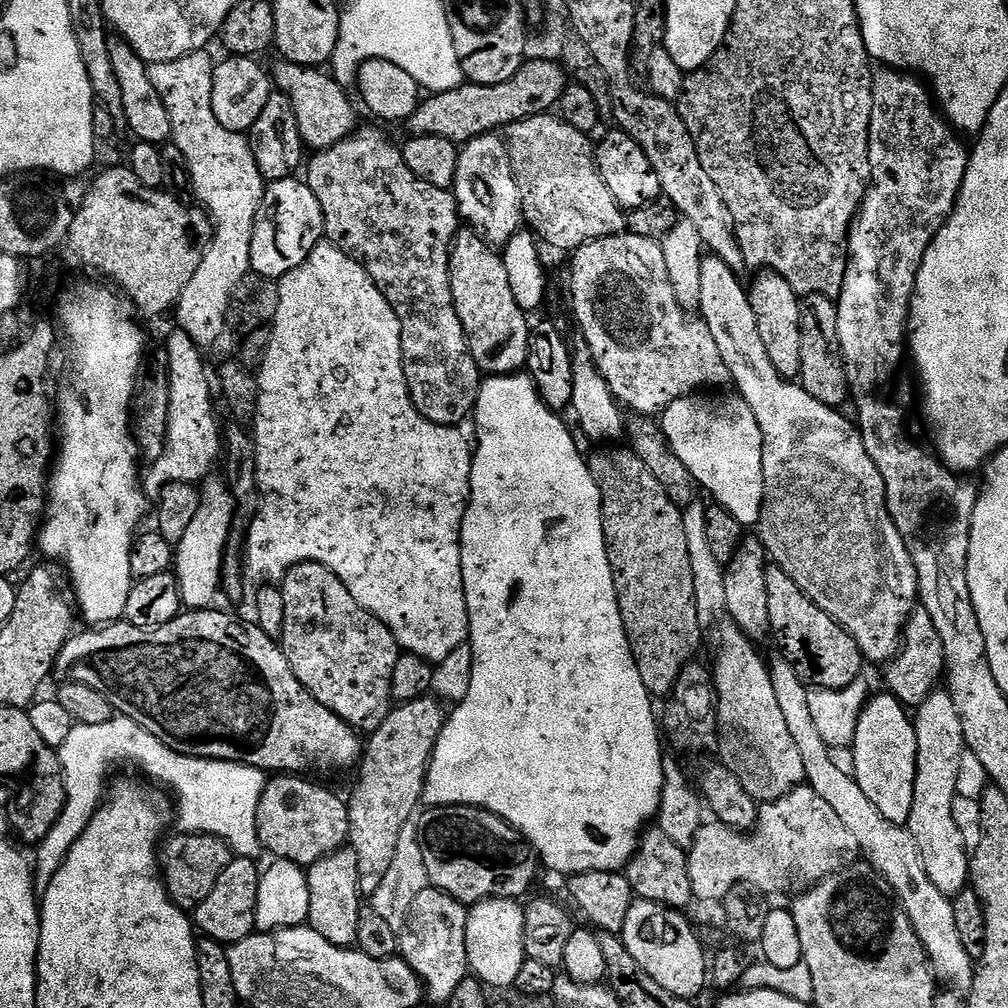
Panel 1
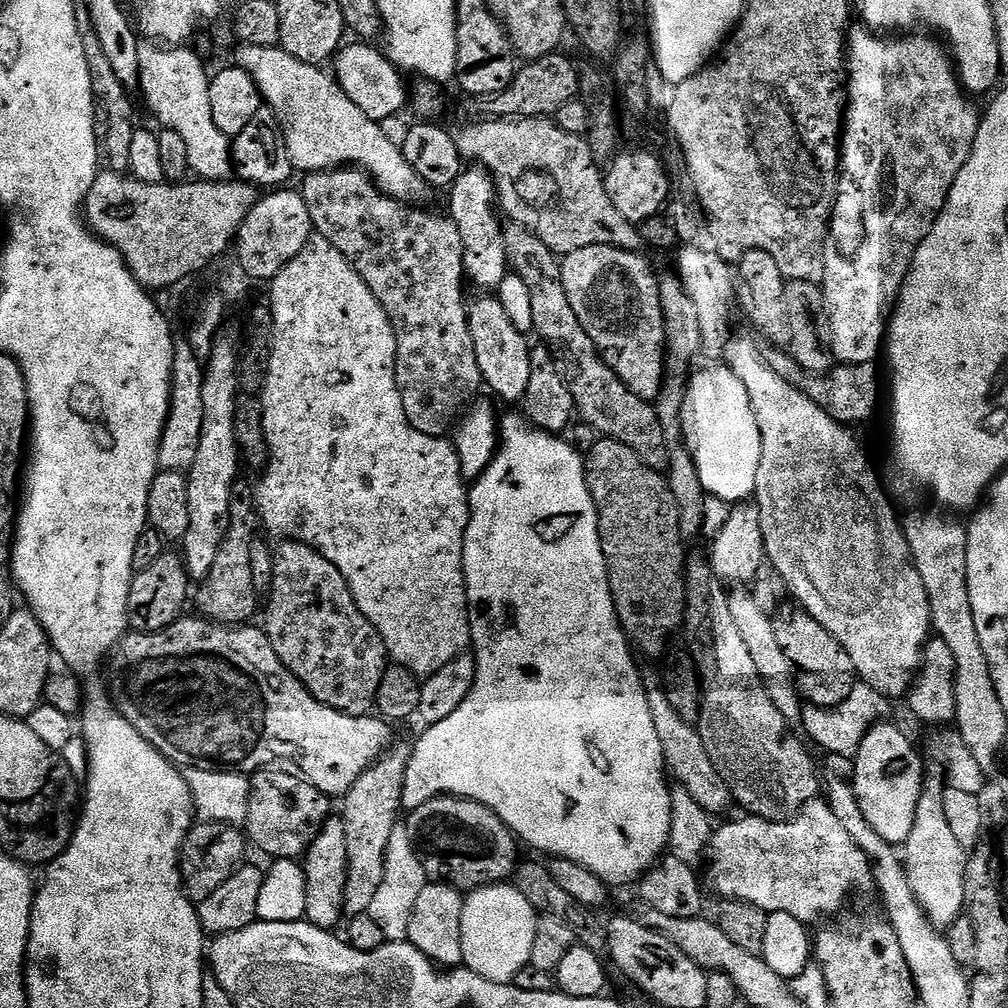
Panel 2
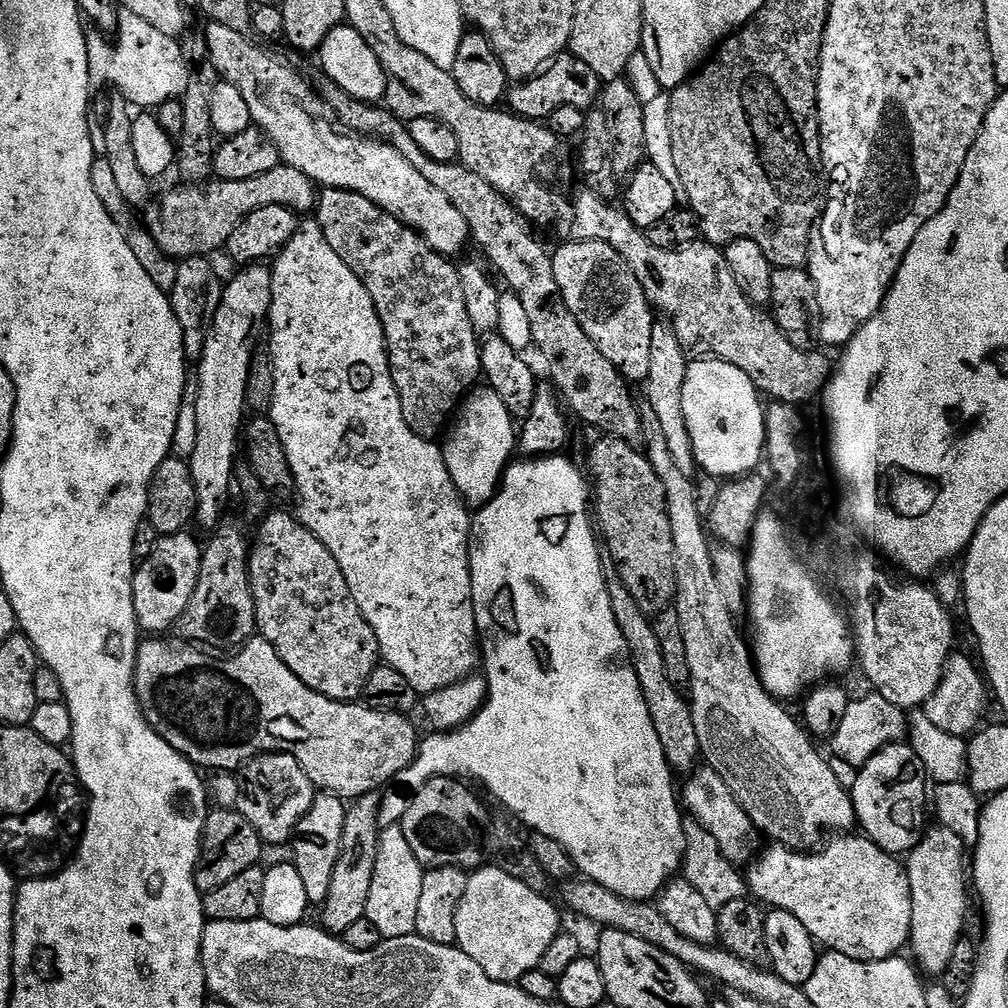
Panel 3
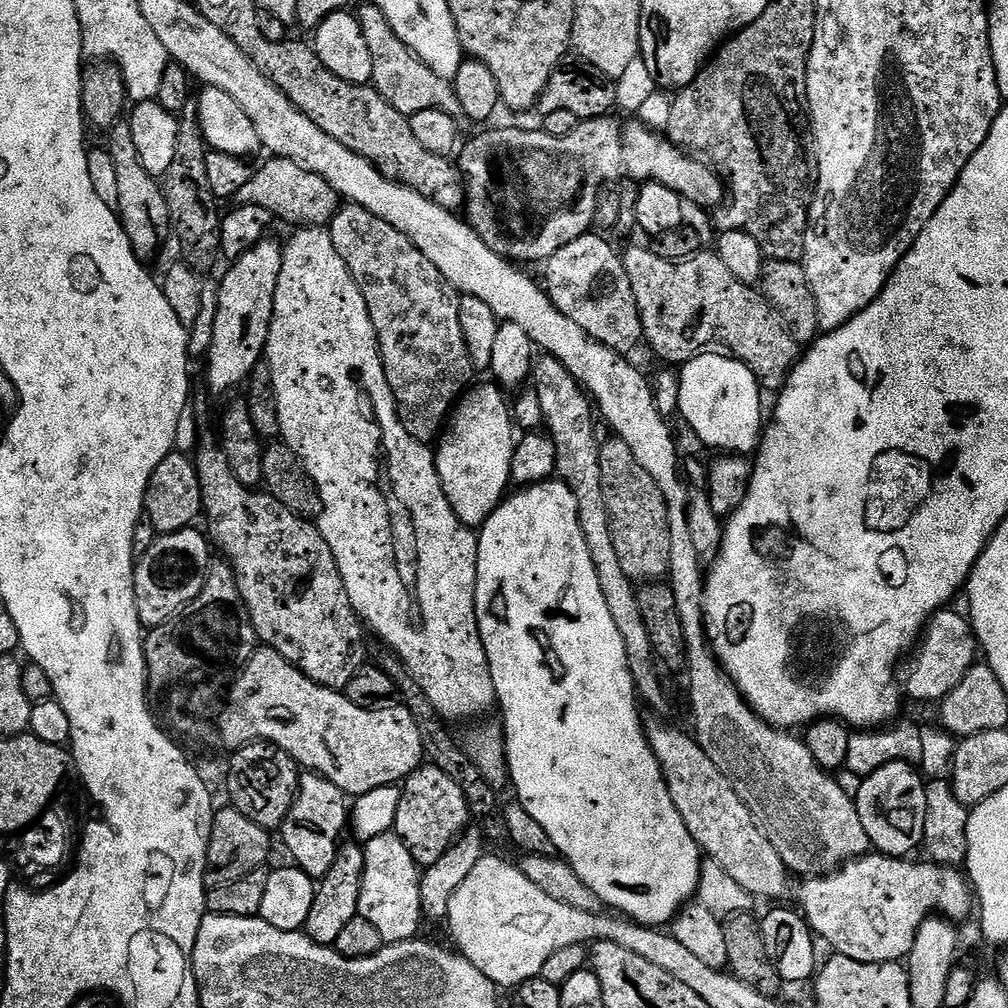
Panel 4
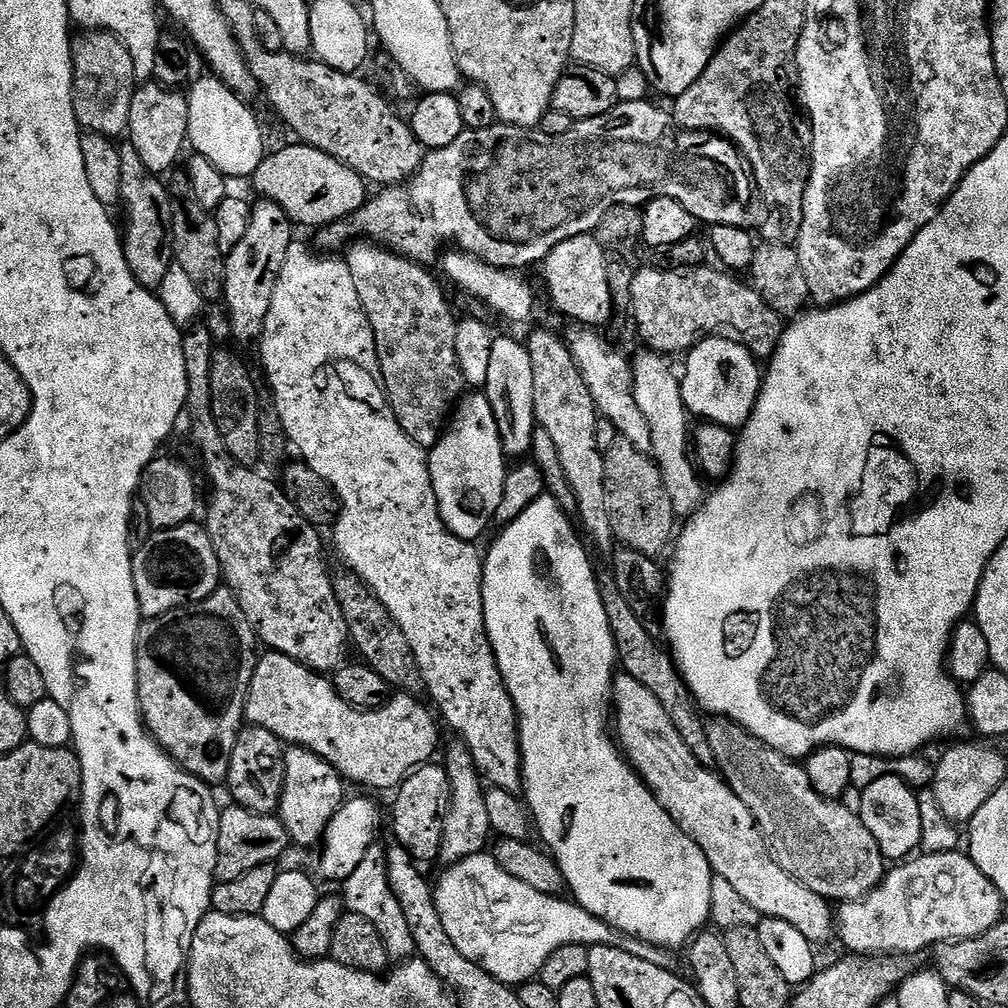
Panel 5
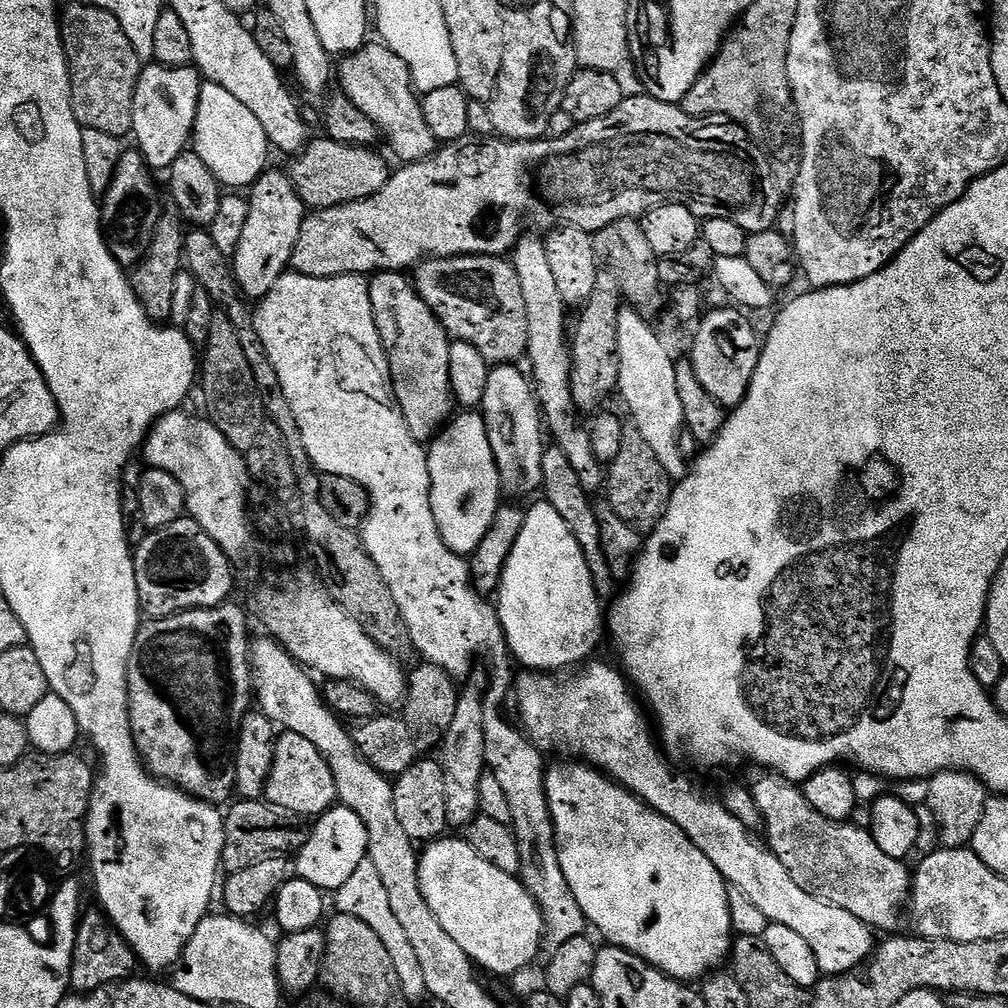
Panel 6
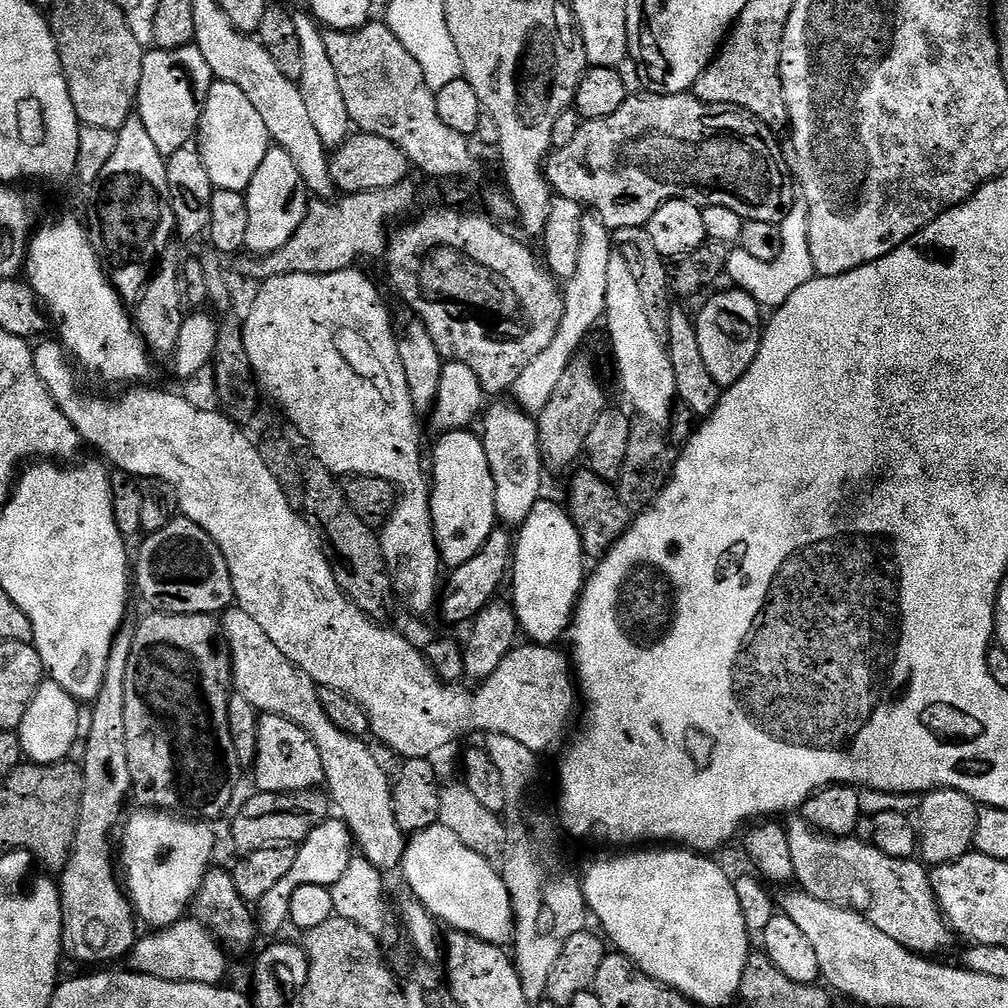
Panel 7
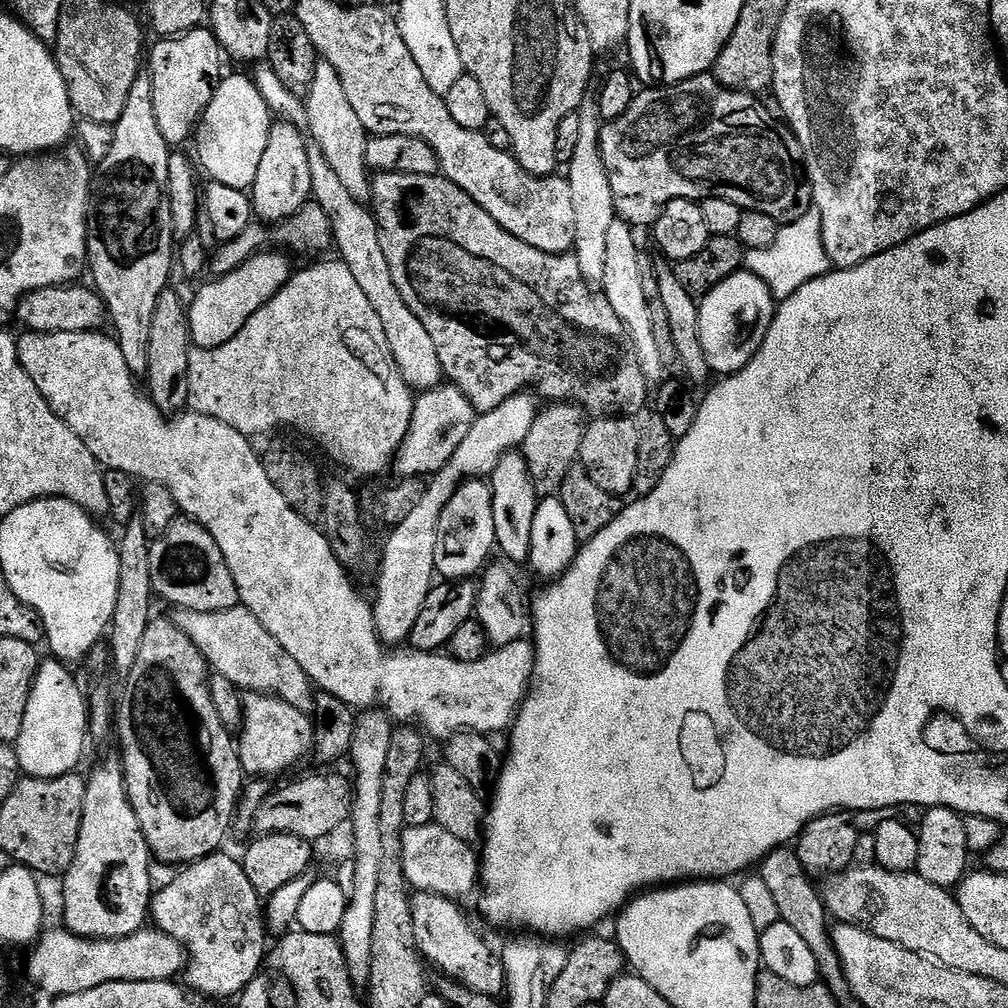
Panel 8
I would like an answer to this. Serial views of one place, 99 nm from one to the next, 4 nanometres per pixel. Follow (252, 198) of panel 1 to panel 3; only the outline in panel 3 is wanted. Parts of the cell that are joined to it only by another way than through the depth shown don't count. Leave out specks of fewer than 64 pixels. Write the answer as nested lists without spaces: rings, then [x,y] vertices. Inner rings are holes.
[[[121,11],[120,27],[116,29],[114,39],[116,39],[116,48],[108,41],[111,39],[105,38],[103,35],[92,34],[88,36],[89,72],[95,74],[99,79],[101,76],[102,79],[109,80],[121,92],[117,93],[129,105],[135,106],[137,104],[140,110],[155,110],[167,100],[183,97],[188,81],[188,71],[186,70],[186,62],[182,58],[181,41],[177,37],[167,36],[161,34],[159,30],[154,30],[154,26],[150,26],[150,22],[144,21],[143,18],[138,18],[138,14]]]

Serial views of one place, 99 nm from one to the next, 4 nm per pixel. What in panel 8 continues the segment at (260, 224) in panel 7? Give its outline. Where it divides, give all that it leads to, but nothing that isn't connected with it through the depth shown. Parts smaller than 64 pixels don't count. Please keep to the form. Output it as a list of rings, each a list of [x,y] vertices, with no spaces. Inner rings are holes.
[[[287,122],[273,123],[270,138],[266,138],[262,163],[258,166],[258,174],[250,189],[252,211],[261,221],[272,226],[279,225],[289,220],[303,204],[309,203],[312,183],[308,145],[305,133],[297,125]]]

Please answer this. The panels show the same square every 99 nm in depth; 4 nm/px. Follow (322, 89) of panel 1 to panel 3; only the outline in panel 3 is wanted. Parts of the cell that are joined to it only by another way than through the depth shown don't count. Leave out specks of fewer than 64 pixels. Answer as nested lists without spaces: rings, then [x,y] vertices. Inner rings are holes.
[[[209,23],[208,29],[203,29],[202,35],[210,46],[210,58],[218,70],[221,81],[225,84],[238,86],[242,98],[246,98],[246,106],[250,106],[250,114],[255,127],[260,128],[272,139],[274,146],[280,152],[280,159],[289,164],[294,170],[302,170],[318,186],[324,188],[337,188],[338,190],[350,190],[362,194],[362,198],[370,198],[374,206],[378,206],[384,212],[389,212],[394,218],[398,218],[403,224],[407,224],[421,236],[423,240],[435,252],[443,256],[456,258],[456,255],[470,244],[470,233],[466,218],[458,214],[458,206],[437,190],[398,154],[398,150],[391,144],[382,140],[373,140],[370,136],[359,134],[345,134],[339,127],[331,128],[326,121],[320,120],[320,116],[312,107],[318,104],[318,92],[311,88],[298,73],[292,68],[287,68],[276,56],[271,56],[259,43],[251,44],[249,37],[238,30],[230,30],[230,26]]]

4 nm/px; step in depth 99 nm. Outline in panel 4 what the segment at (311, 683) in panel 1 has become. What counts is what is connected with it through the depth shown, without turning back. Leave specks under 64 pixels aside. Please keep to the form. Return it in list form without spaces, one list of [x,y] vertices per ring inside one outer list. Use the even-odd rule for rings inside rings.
[[[204,434],[199,437],[194,463],[204,499],[202,516],[205,521],[208,519],[206,535],[218,552],[220,547],[219,555],[234,570],[238,590],[250,614],[257,641],[282,654],[282,658],[286,658],[299,672],[306,674],[306,678],[327,688],[347,689],[350,678],[354,678],[354,674],[358,674],[366,664],[366,628],[350,602],[350,594],[346,594],[342,574],[338,570],[334,554],[330,554],[330,546],[326,546],[326,538],[322,538],[320,529],[311,519],[291,512],[268,491],[248,488],[238,482],[221,448],[221,441],[215,435],[212,437]]]

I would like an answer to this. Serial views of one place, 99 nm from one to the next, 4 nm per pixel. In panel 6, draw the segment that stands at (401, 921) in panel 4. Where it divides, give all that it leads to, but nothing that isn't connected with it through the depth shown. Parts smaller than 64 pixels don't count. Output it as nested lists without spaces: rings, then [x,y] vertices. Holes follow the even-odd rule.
[[[364,859],[358,870],[354,870],[354,875],[334,893],[334,900],[336,900],[334,906],[336,912],[350,914],[350,918],[359,918],[360,921],[366,922],[366,926],[370,926],[370,930],[374,930],[374,934],[378,934],[382,946],[386,946],[386,951],[390,954],[390,962],[394,962],[398,982],[402,982],[402,994],[407,998],[409,1005],[416,1006],[426,1000],[428,991],[426,977],[422,975],[422,965],[418,962],[416,952],[408,941],[402,922],[398,922],[398,917],[394,915],[394,909],[390,906],[390,897],[386,895],[386,886],[382,886],[382,877],[374,867],[374,862]]]

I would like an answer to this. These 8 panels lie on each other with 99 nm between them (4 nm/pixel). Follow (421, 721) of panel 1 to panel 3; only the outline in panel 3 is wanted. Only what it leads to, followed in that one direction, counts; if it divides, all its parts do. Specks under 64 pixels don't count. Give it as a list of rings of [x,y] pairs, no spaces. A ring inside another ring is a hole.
[[[371,792],[359,796],[347,805],[346,826],[342,826],[342,850],[338,854],[338,866],[330,882],[330,894],[319,909],[324,931],[333,936],[343,937],[354,922],[366,917],[366,902],[370,898],[370,886],[374,882],[374,862],[378,862],[378,842],[380,841],[380,796]]]

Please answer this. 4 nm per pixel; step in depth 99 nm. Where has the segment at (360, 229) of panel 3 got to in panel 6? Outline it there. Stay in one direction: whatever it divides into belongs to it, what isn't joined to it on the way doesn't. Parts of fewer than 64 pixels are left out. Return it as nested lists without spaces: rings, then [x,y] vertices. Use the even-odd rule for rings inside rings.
[[[404,272],[375,273],[368,280],[370,306],[386,350],[392,375],[392,393],[396,395],[408,432],[418,441],[431,442],[454,415],[454,397],[450,386],[453,341],[440,319],[418,294],[415,283],[406,277]]]

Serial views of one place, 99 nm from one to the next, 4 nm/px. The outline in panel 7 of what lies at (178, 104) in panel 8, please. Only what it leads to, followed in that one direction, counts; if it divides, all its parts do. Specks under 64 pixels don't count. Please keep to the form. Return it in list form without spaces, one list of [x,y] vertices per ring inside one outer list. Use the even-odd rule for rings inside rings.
[[[195,43],[187,44],[185,48],[158,48],[153,47],[145,51],[142,62],[142,82],[136,95],[135,115],[146,126],[154,146],[158,146],[164,157],[170,157],[174,150],[182,150],[193,143],[200,127],[200,119],[206,106],[206,98],[210,94],[210,86],[214,83],[214,77],[210,65],[198,50]]]

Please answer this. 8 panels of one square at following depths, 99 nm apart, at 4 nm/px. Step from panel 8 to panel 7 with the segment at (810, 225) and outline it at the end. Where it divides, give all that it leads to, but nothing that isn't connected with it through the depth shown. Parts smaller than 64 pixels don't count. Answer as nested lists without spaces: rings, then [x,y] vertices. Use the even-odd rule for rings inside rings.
[[[798,198],[792,203],[790,214],[780,225],[782,230],[782,254],[774,258],[774,262],[762,262],[759,258],[753,258],[739,250],[728,253],[728,267],[726,269],[727,279],[732,279],[737,289],[760,305],[764,310],[775,310],[780,308],[798,290],[798,286],[806,286],[816,276],[814,270],[814,258],[810,258],[810,226],[808,225],[808,204],[803,198]]]

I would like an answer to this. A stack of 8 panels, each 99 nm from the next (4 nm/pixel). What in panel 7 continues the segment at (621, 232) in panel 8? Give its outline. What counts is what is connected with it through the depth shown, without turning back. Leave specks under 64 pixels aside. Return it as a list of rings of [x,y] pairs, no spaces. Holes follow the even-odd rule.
[[[614,254],[610,258],[610,267],[606,273],[606,306],[604,307],[608,336],[612,339],[612,352],[616,355],[616,368],[620,371],[620,384],[628,395],[630,403],[636,407],[635,415],[651,424],[664,426],[669,423],[674,405],[677,403],[674,386],[674,366],[670,366],[670,358],[665,341],[654,334],[650,321],[646,318],[646,310],[642,306],[642,293],[634,282],[634,274],[630,274],[630,266],[626,258]]]

